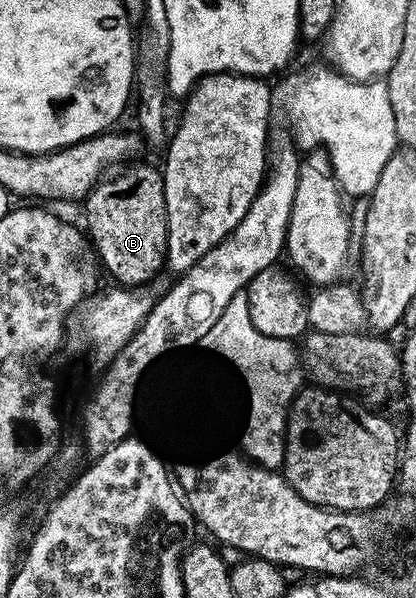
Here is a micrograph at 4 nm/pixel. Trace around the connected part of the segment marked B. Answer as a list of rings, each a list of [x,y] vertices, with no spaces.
[[[136,160],[124,164],[115,172],[97,182],[82,202],[82,222],[87,235],[94,245],[94,254],[99,265],[108,269],[113,283],[124,288],[140,288],[166,266],[168,249],[166,248],[166,192],[164,191],[164,175],[159,169],[147,166],[144,160]]]

